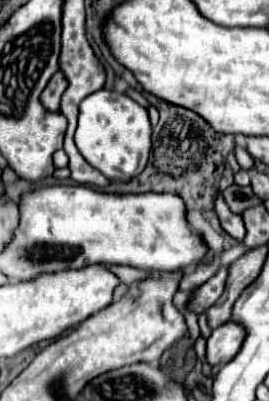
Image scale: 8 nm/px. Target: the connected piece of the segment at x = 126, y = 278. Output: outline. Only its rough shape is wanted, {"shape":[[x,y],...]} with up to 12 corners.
{"shape":[[110,266],[124,284],[144,280],[146,270],[132,266]]}

